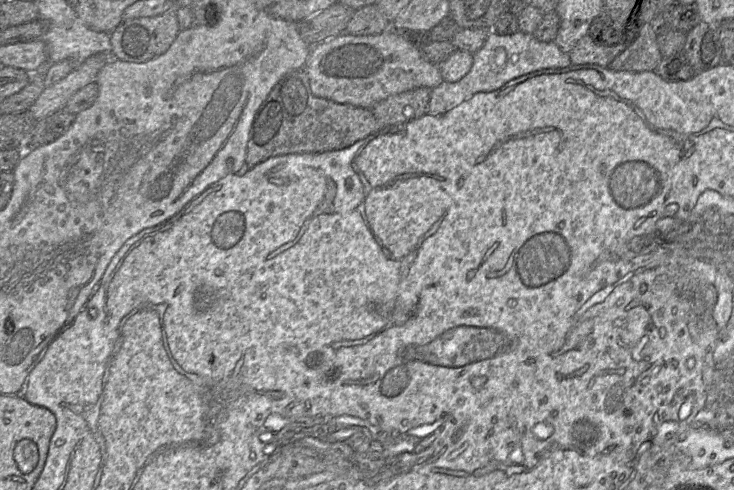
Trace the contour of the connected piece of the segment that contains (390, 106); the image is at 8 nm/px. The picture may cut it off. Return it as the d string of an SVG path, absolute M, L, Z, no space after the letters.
M419 87L391 95L369 108L382 126L405 123L428 113L431 89Z

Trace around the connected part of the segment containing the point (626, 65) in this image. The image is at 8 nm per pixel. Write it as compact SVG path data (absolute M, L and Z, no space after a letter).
M645 37L636 40L628 51L618 56L608 67L615 71L656 72L664 59L658 38Z

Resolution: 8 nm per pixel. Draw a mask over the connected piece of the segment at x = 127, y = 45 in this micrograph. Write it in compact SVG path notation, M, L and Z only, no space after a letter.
M174 9L154 17L123 20L110 34L111 57L144 63L164 54L179 32Z

